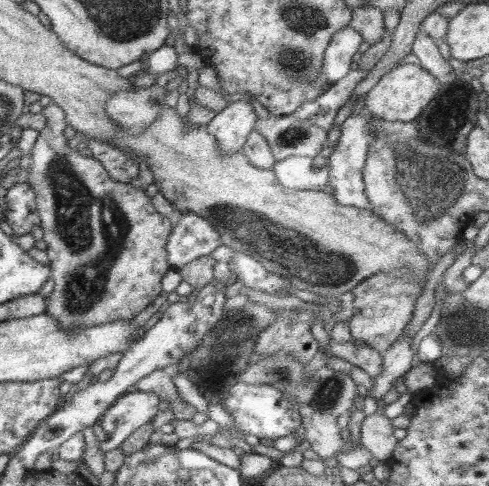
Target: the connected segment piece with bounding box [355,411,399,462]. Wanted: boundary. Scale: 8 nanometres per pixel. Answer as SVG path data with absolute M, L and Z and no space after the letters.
M376 411L366 415L361 425L360 440L355 444L361 444L371 452L371 456L386 462L398 446L399 440L394 437L394 429L392 420Z

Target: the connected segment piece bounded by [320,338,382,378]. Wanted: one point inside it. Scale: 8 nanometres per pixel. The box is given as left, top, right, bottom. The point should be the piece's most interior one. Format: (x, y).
(363, 356)

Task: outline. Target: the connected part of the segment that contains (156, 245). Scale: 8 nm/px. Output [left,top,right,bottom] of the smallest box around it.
[28,102,173,332]

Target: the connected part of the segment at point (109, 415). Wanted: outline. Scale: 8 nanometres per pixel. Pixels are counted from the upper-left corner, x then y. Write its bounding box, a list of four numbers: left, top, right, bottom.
[98,389,160,455]

